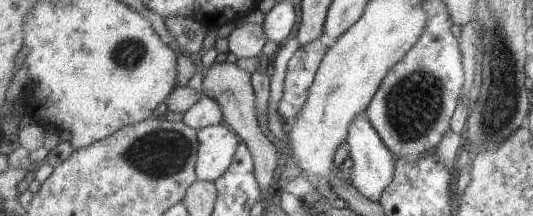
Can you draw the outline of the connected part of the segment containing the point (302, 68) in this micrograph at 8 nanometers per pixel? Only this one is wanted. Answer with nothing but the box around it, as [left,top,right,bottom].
[278,39,330,124]

